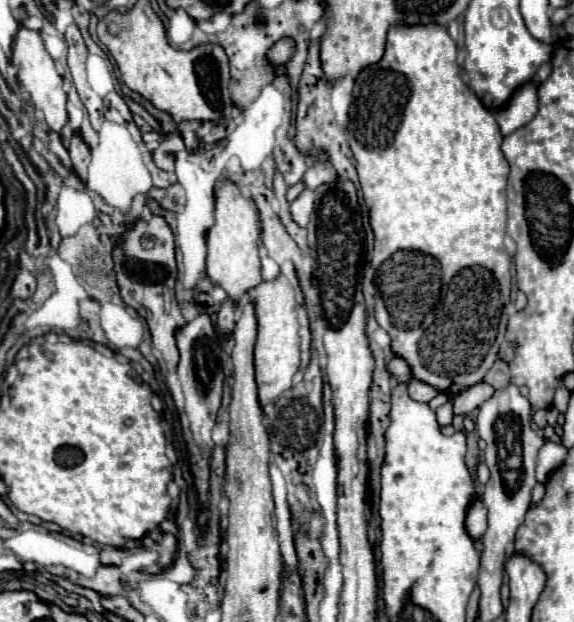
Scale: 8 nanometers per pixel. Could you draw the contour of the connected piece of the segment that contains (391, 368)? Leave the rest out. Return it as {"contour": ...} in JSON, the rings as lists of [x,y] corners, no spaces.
{"contour":[[[398,356],[388,362],[388,372],[390,372],[398,382],[410,380],[410,368],[408,368],[408,364],[406,364],[402,358],[398,358]]]}

